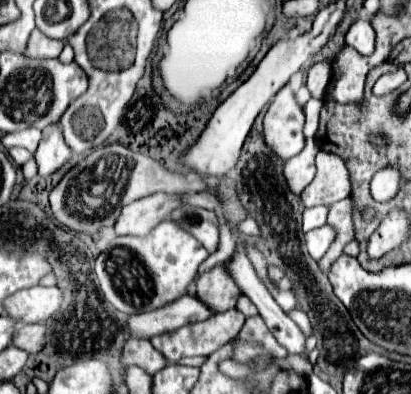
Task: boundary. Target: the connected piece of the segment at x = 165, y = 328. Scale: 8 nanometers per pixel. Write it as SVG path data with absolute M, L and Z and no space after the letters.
M185 294L163 308L127 318L127 328L129 328L129 336L151 338L155 334L177 330L185 324L207 320L209 316L211 316L211 310L203 302L199 302L191 294Z

